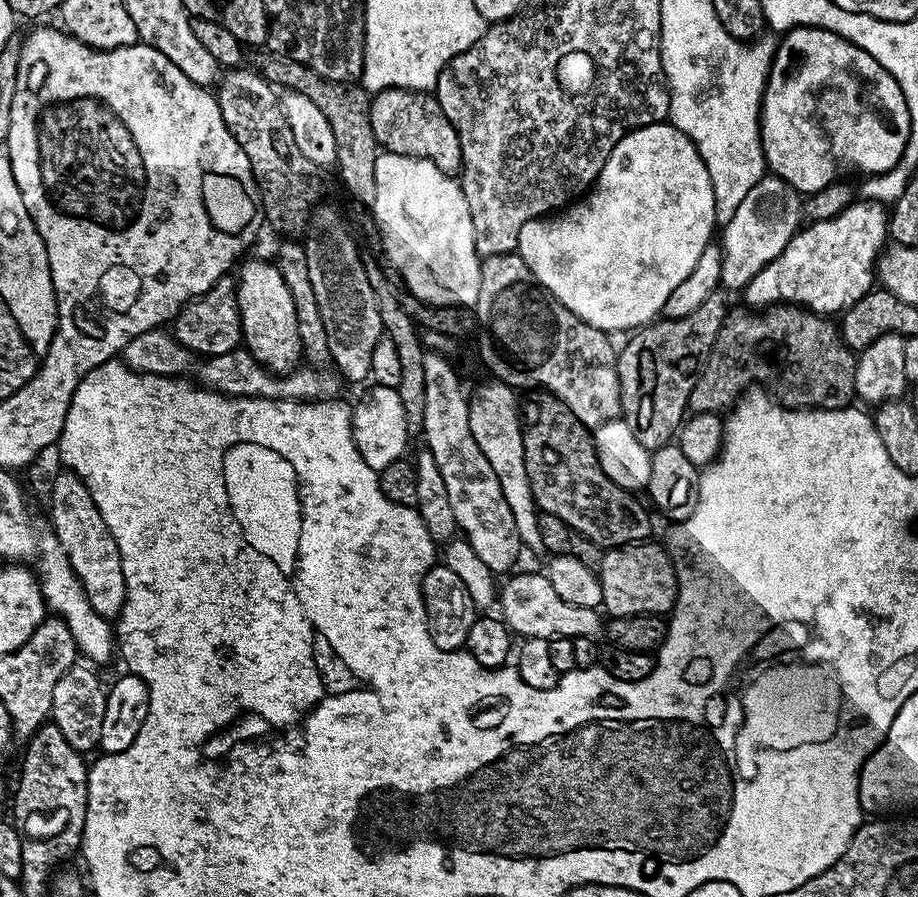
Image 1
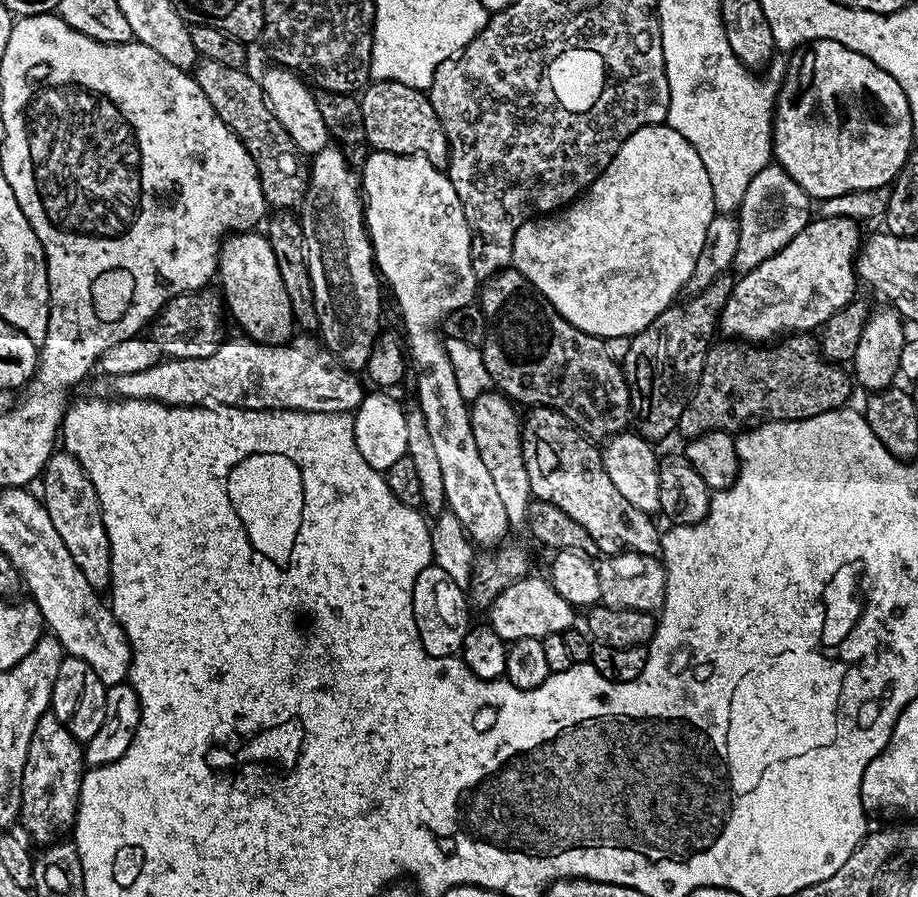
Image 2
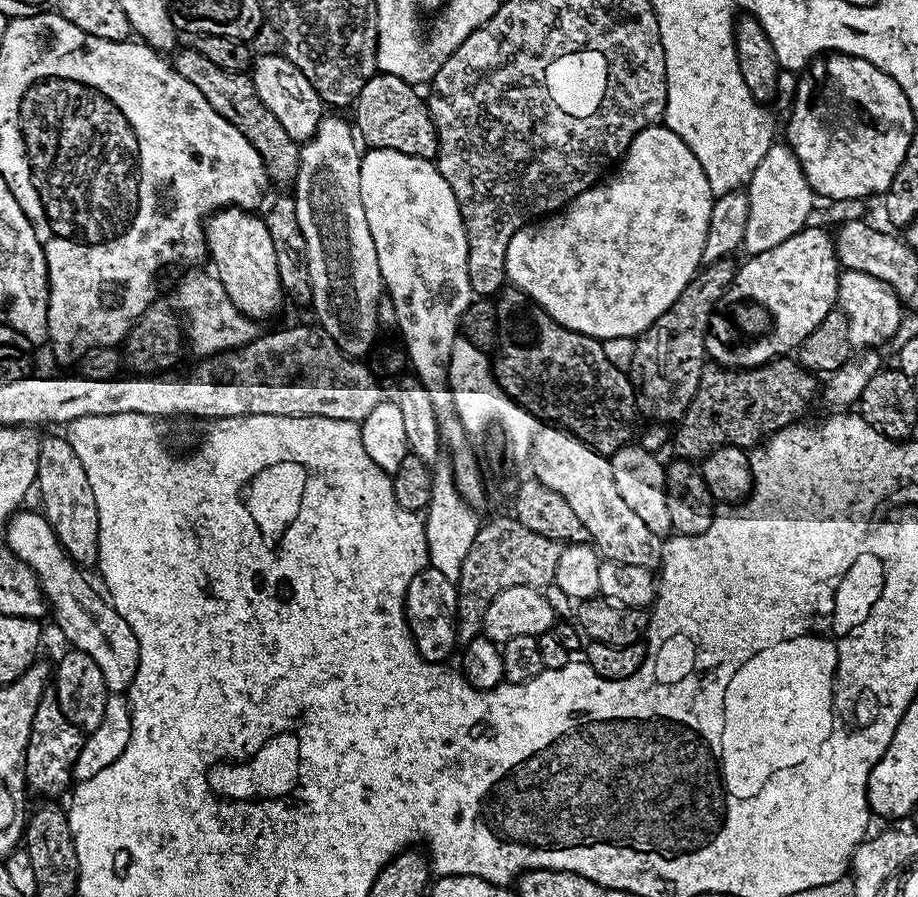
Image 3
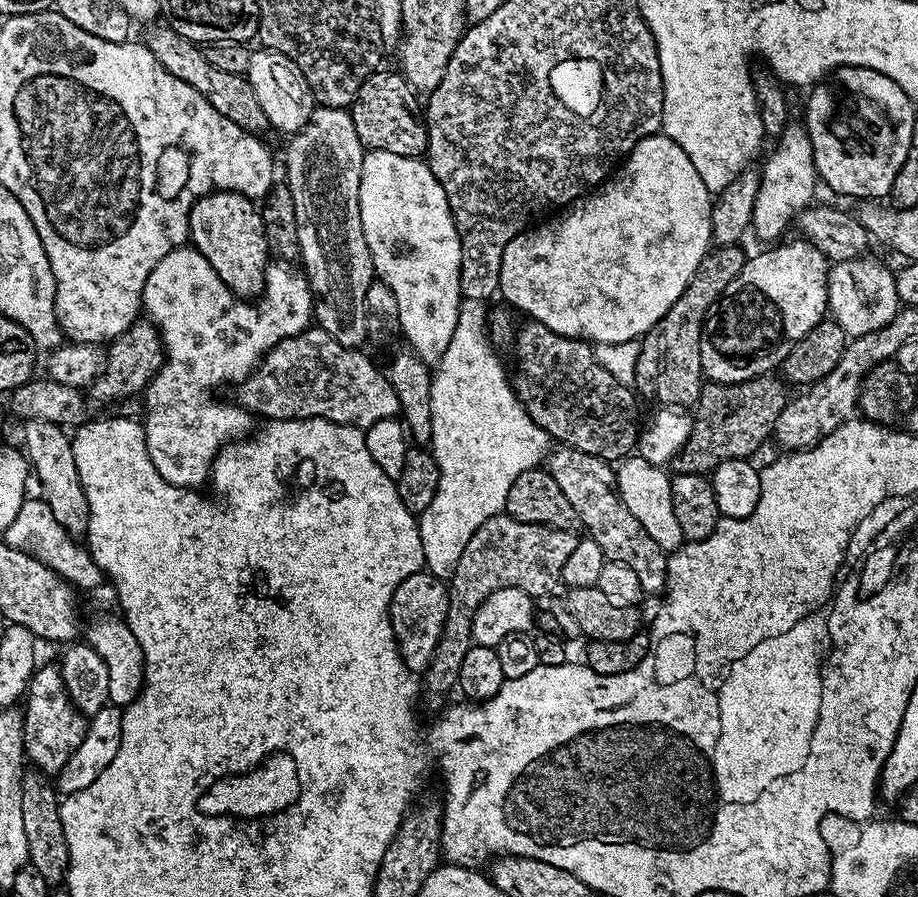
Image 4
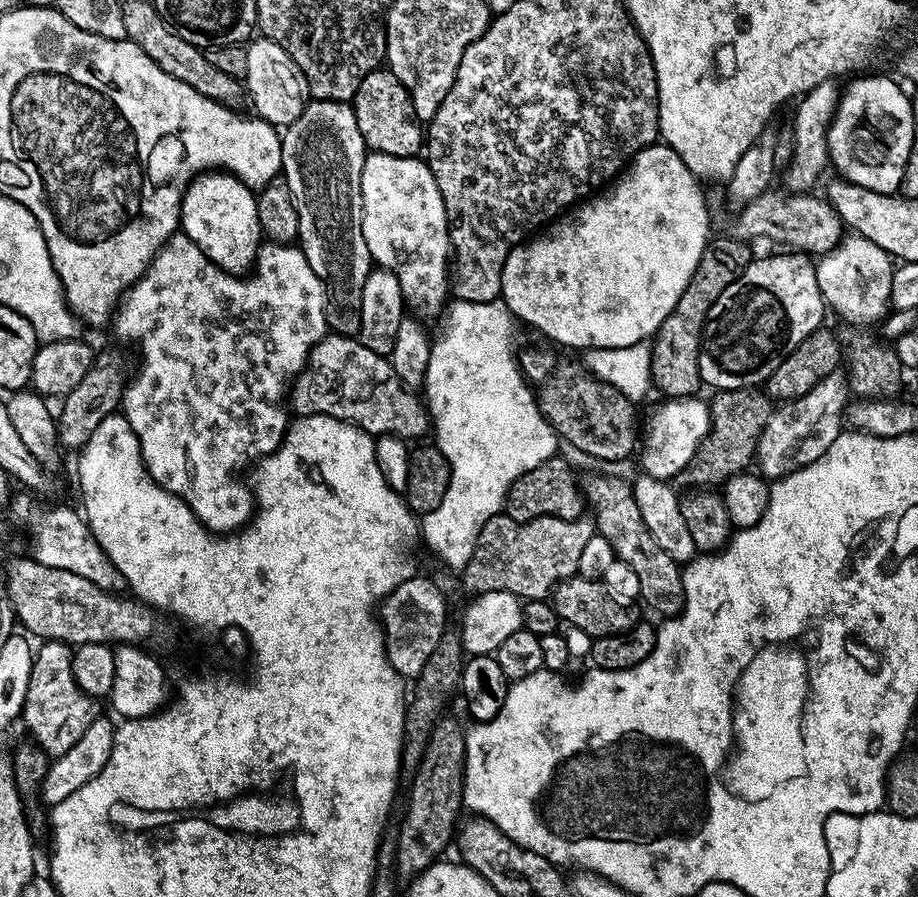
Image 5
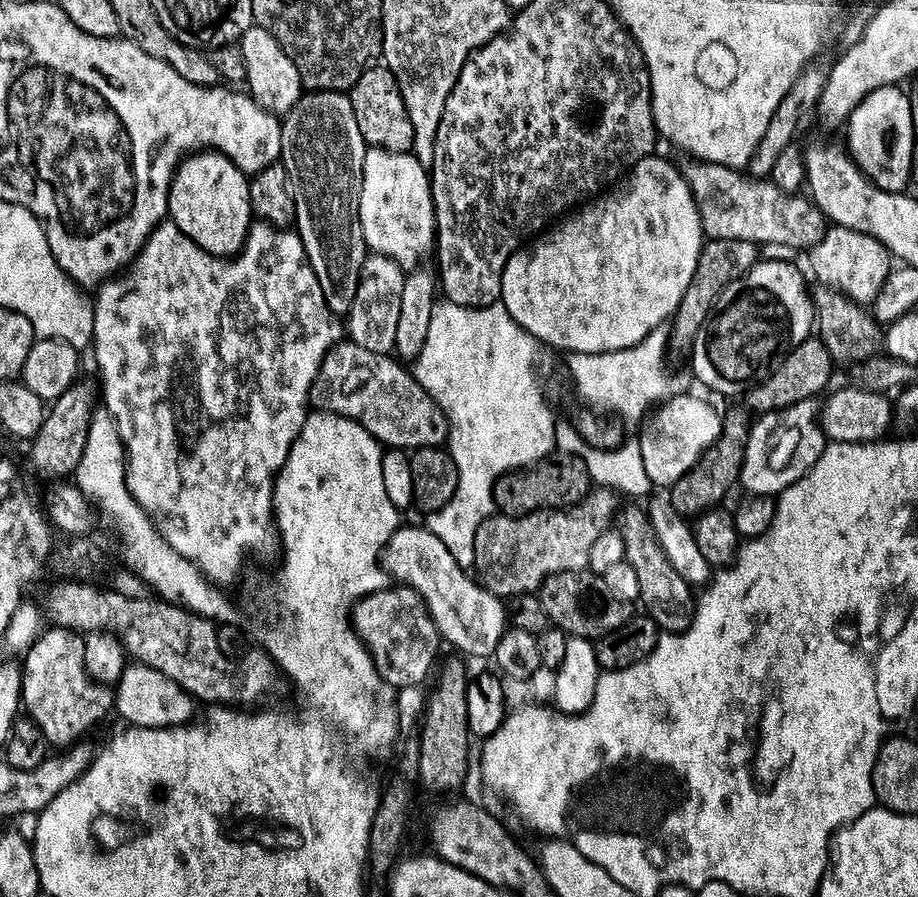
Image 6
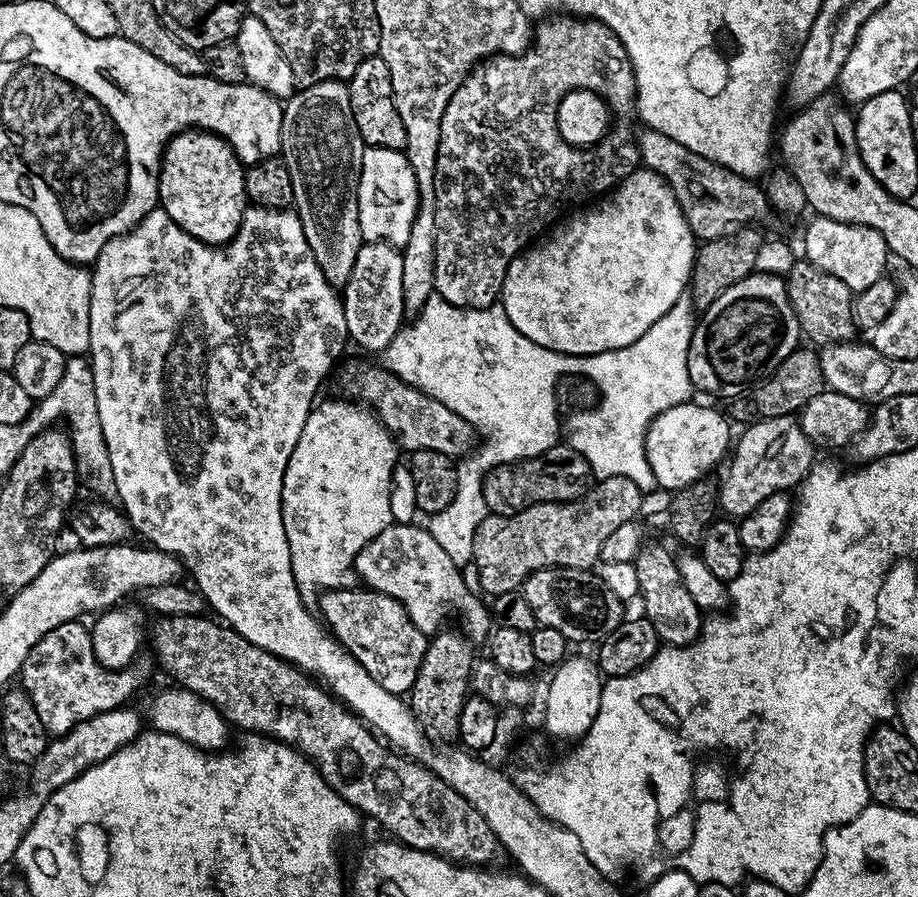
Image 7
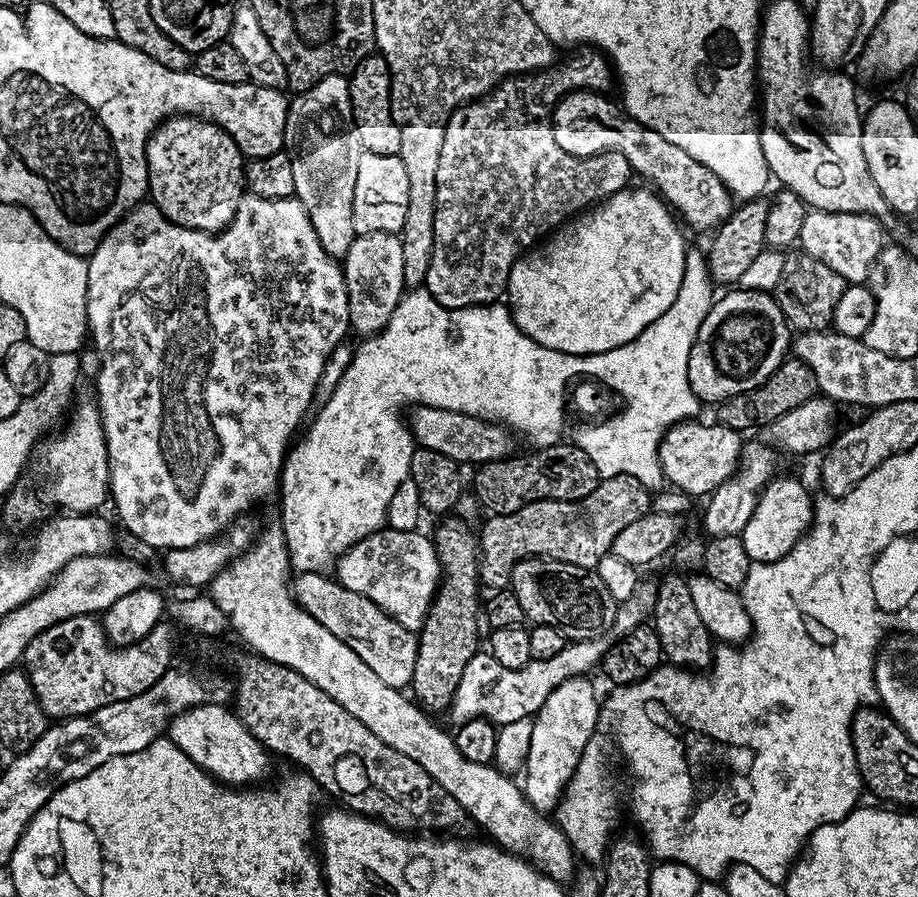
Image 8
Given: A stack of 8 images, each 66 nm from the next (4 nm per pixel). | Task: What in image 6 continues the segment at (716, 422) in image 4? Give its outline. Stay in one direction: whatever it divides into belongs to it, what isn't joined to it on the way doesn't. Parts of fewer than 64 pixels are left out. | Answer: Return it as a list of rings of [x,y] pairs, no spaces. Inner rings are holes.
[[[743,407],[732,408],[727,413],[723,413],[720,421],[720,437],[715,440],[700,456],[692,469],[678,482],[671,485],[670,499],[673,502],[674,510],[681,514],[699,514],[709,508],[717,507],[720,500],[728,491],[731,490],[732,484],[739,481],[740,467],[742,458],[746,454],[746,442],[748,441],[748,429],[750,427],[749,413]]]

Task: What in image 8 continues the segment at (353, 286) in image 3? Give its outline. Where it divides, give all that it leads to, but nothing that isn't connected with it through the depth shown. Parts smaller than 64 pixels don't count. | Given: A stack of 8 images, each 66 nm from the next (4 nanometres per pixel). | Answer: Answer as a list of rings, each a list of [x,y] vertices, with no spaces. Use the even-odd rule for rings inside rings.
[[[336,73],[327,76],[310,90],[301,92],[291,99],[284,127],[283,149],[290,158],[290,166],[294,170],[295,199],[299,200],[306,210],[310,226],[314,226],[314,234],[318,234],[318,242],[322,244],[322,250],[326,250],[326,254],[330,257],[342,258],[357,237],[352,210],[354,182],[358,180],[358,158],[363,152],[361,138],[353,122],[348,79],[345,75]]]

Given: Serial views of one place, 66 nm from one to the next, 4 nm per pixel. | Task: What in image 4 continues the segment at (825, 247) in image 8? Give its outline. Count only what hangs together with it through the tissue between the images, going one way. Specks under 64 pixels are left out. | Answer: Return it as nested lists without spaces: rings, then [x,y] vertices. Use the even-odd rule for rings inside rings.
[[[867,255],[841,260],[831,265],[828,274],[828,312],[842,326],[845,337],[855,338],[882,330],[896,317],[902,305],[898,298],[896,272]]]

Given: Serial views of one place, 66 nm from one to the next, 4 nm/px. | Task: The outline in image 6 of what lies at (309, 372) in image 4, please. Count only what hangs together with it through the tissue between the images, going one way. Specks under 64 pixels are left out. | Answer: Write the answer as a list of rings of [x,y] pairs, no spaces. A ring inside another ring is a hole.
[[[337,342],[320,363],[320,369],[308,395],[308,404],[315,411],[333,412],[358,422],[385,449],[415,450],[441,447],[448,439],[447,416],[439,408],[438,402],[416,381],[415,375],[403,367],[407,368],[391,355],[374,354],[374,350],[366,350],[351,342]]]

